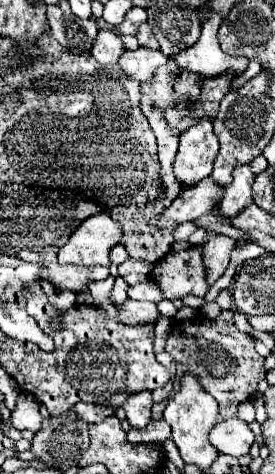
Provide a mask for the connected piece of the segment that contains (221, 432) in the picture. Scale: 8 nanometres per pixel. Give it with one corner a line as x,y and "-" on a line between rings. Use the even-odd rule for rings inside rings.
233,416
233,418
229,418
225,422
217,422
213,426
213,430
209,432
209,442
217,452
241,458
241,456
249,454
251,444
255,442
255,436
253,436
249,424
245,424
243,420

